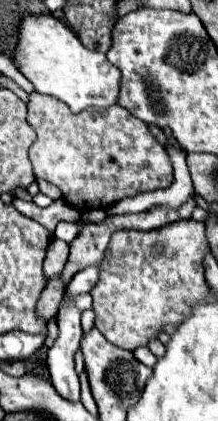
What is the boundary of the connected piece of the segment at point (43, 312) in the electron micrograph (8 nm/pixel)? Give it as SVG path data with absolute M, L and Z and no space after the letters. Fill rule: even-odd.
M53 276L45 290L41 292L41 298L37 302L37 314L41 316L41 320L51 320L57 316L57 308L63 300L63 284L59 282L59 276Z

